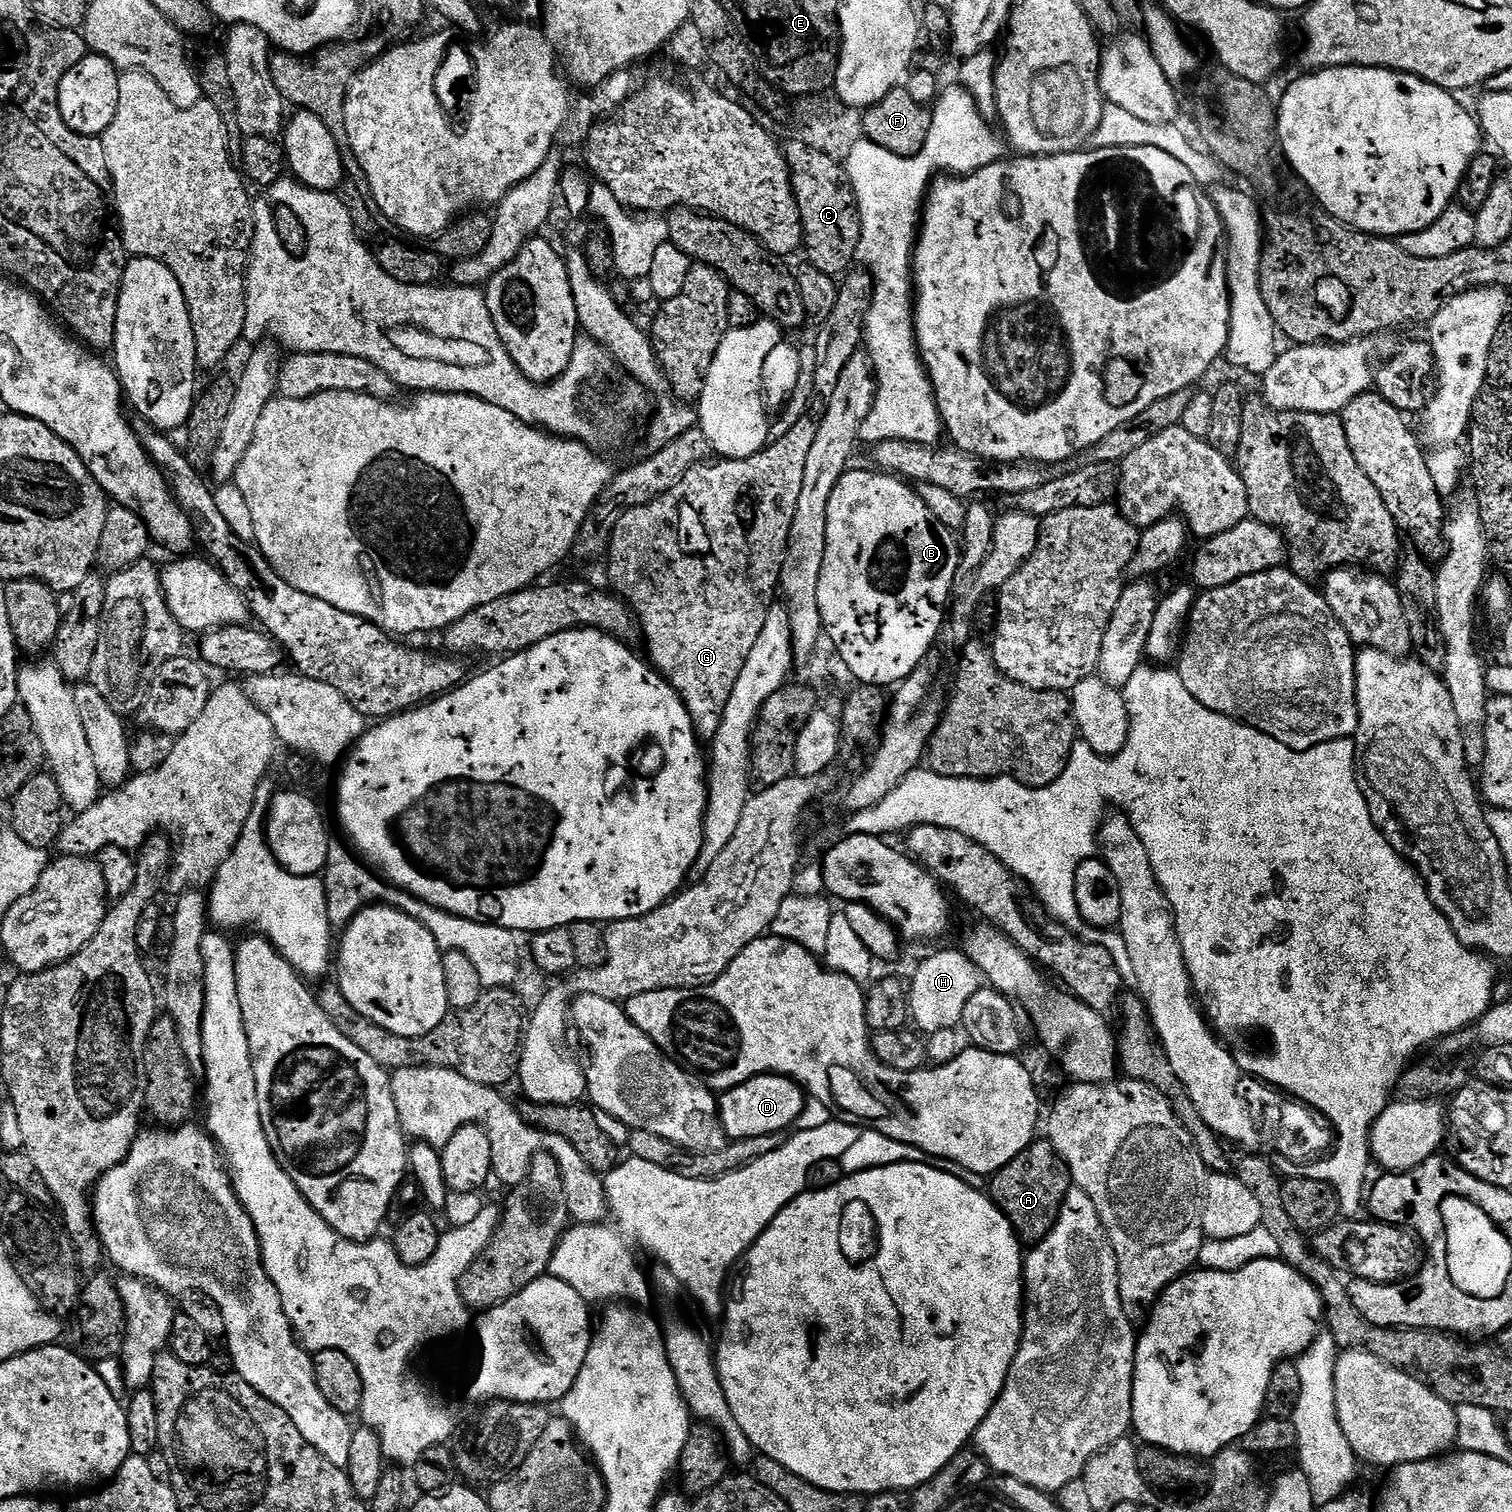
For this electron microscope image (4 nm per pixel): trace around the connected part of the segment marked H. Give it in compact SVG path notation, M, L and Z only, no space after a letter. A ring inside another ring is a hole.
M963 951L936 952L916 968L908 989L910 1020L921 1033L957 1027L963 1021L964 1007L982 986L982 973ZM917 1024L917 1025L916 1025Z

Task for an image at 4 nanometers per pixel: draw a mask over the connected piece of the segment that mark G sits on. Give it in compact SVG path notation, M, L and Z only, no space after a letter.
M811 415L802 417L786 435L773 439L762 451L745 460L720 458L715 461L717 464L705 462L694 466L694 470L690 470L690 474L686 474L686 478L682 478L682 482L678 482L678 486L674 486L666 494L662 494L662 498L658 498L646 506L638 506L629 512L621 512L620 521L612 529L612 538L608 541L606 549L608 580L613 584L611 587L618 593L620 599L632 609L635 619L638 621L639 631L640 628L644 631L644 640L648 643L646 656L651 667L655 668L671 684L672 689L680 695L690 714L692 724L701 737L713 738L718 733L731 691L734 690L735 682L742 673L750 650L753 649L758 636L762 633L767 612L771 610L772 604L777 599L780 571L788 549L790 530L794 526L794 510L798 510L798 494L802 494L802 478L806 478L806 457L814 447L814 438L818 438L820 429L820 420L812 419Z

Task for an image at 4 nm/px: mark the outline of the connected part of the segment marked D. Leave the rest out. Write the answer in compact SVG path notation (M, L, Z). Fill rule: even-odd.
M755 1076L742 1086L734 1086L723 1093L718 1100L718 1108L722 1113L722 1123L729 1141L758 1138L759 1136L775 1136L789 1131L788 1127L804 1112L806 1093L795 1080L788 1076Z

